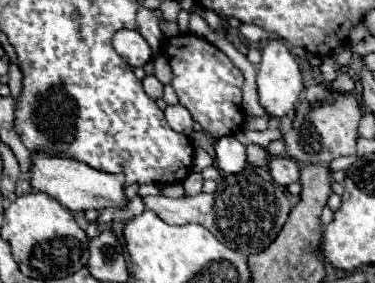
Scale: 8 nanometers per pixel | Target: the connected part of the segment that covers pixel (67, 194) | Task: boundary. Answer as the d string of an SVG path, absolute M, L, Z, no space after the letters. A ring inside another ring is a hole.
M44 153L32 155L32 187L48 193L50 197L58 199L70 211L88 211L88 209L108 209L108 207L126 207L128 197L124 193L124 175L112 175L104 171L96 171L86 163L62 157L48 157Z

